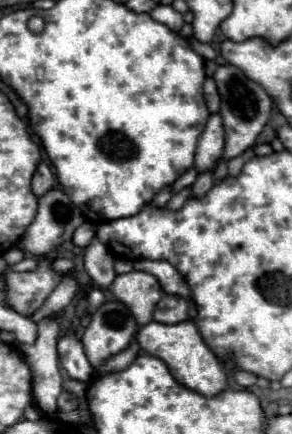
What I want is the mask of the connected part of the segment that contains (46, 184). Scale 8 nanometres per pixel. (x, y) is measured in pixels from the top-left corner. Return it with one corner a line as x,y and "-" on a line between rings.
41,162
41,164
37,166
35,174
33,174
33,194
35,194
35,196
41,196
41,194
45,194
45,192
51,190
51,188
53,188
51,168
49,168
45,162

